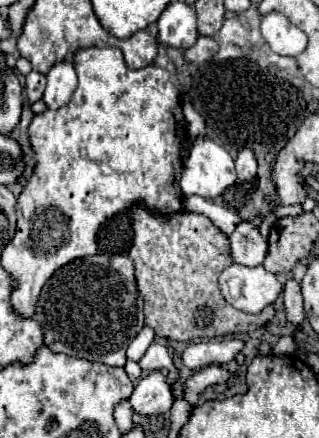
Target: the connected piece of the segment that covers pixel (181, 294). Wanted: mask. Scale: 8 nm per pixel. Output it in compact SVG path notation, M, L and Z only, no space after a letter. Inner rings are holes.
M146 208L132 210L134 244L130 248L130 258L136 266L136 282L140 296L144 298L146 326L150 326L156 336L168 338L172 342L192 342L228 334L246 334L258 326L268 324L274 318L274 308L266 306L260 314L246 314L232 308L218 288L218 276L224 268L232 264L228 236L218 230L210 218L192 212L172 212L172 214L152 214Z

